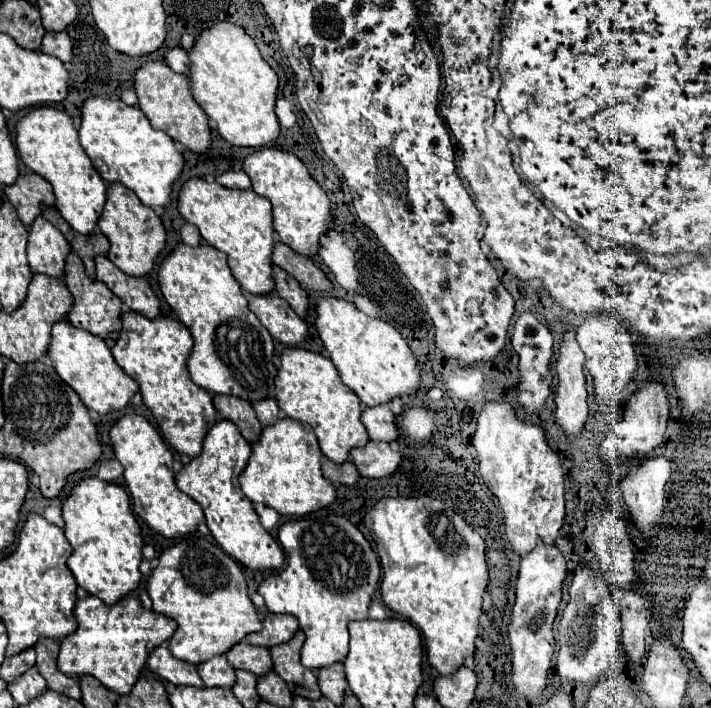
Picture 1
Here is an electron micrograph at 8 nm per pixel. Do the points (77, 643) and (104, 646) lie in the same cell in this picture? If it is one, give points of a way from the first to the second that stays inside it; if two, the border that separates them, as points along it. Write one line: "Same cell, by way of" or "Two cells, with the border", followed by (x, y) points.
Same cell, by way of (93, 637)

